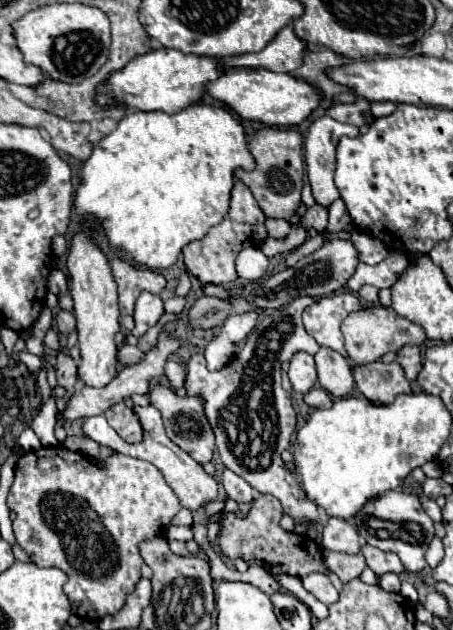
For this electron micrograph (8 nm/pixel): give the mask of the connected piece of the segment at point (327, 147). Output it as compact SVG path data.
M322 116L318 120L312 122L310 130L308 130L308 136L304 140L304 156L306 156L306 166L308 166L308 180L310 180L310 186L312 186L312 196L318 204L324 204L324 208L328 208L334 200L340 198L338 194L338 188L334 186L334 164L336 164L336 144L342 136L358 136L360 130L358 126L352 126L352 124L342 124L342 122L336 122L334 118L330 116Z

